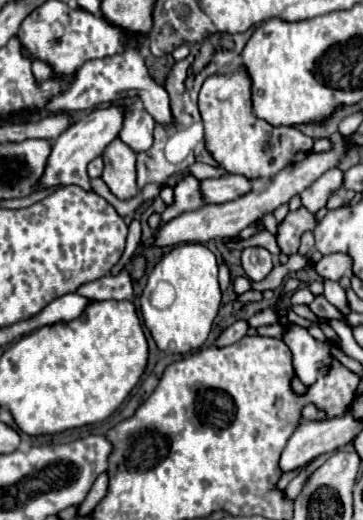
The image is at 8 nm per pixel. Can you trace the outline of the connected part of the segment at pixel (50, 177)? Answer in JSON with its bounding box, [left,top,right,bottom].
[35,106,123,190]

